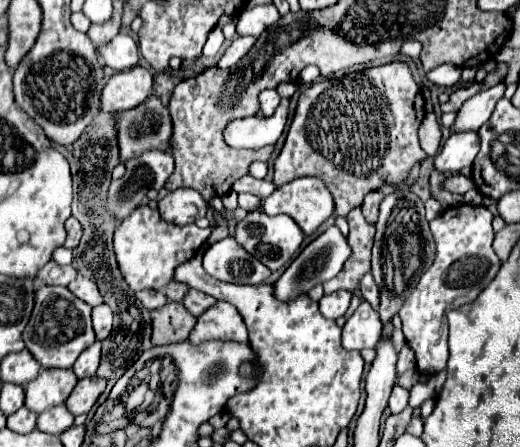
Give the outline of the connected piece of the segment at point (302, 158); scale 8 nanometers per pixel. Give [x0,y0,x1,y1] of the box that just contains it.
[274,62,426,216]

